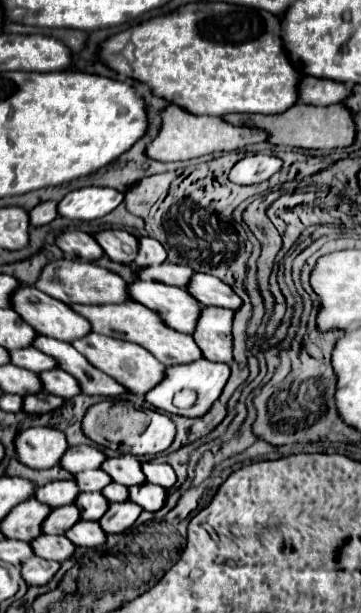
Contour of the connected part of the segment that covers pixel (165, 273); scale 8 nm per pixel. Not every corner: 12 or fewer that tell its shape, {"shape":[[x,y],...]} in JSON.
{"shape":[[162,263],[138,271],[142,281],[184,289],[194,269]]}

